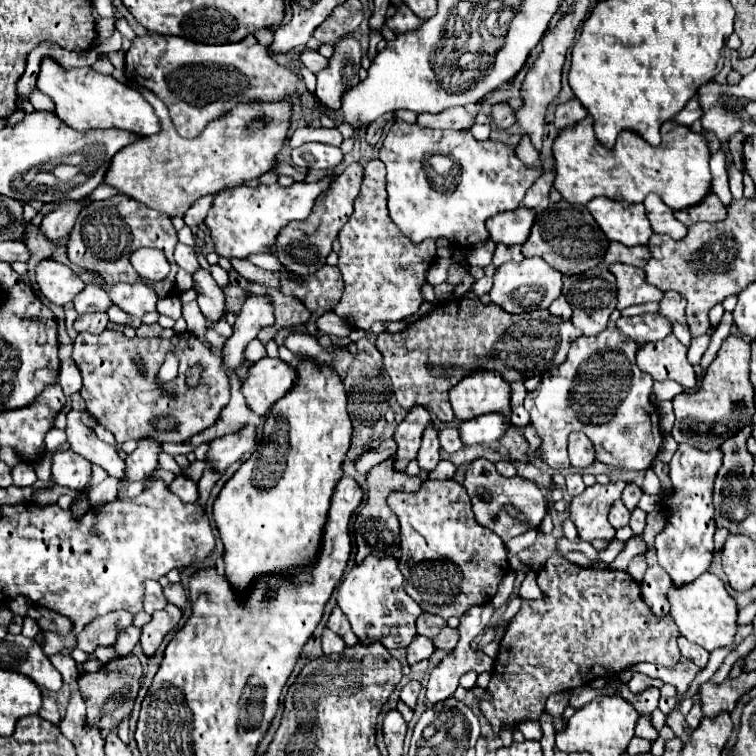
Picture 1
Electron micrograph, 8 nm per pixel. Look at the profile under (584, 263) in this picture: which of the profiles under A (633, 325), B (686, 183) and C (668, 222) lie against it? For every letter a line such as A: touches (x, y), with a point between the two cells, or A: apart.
A: apart
B: touches (577, 203)
C: apart

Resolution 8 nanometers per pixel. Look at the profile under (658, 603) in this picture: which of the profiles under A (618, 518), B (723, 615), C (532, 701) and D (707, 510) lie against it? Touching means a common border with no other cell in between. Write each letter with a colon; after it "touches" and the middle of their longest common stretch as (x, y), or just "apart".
A: apart
B: touches (667, 599)
C: touches (648, 606)
D: touches (665, 572)

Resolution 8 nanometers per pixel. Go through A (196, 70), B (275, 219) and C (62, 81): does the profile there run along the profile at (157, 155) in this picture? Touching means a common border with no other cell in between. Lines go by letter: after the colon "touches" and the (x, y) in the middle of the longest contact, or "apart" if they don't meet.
A: touches (209, 121)
B: touches (228, 188)
C: touches (153, 111)

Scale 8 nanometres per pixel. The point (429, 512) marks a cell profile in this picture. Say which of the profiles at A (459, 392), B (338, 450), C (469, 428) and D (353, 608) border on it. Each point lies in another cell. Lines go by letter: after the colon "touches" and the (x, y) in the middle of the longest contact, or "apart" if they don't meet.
A: apart
B: apart
C: apart
D: touches (404, 588)

